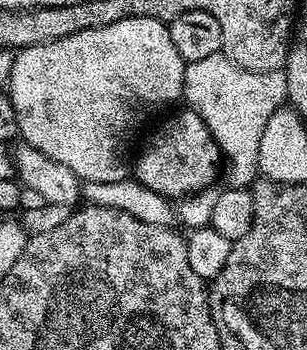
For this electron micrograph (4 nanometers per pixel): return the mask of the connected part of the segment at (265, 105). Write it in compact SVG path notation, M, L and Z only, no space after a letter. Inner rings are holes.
M220 53L206 55L206 59L185 64L183 100L196 110L206 127L210 127L210 135L214 135L221 158L226 162L227 184L232 187L251 186L260 171L258 146L262 140L262 130L270 115L274 115L274 111L281 109L288 100L284 70L259 73L238 67Z

